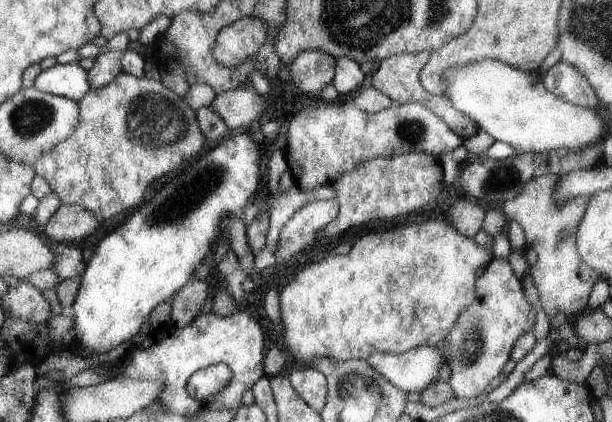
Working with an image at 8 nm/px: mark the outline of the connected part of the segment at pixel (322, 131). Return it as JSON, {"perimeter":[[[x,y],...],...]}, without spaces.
{"perimeter":[[[335,101],[321,107],[310,105],[296,112],[290,120],[284,149],[286,162],[295,185],[303,191],[333,183],[371,158],[388,158],[411,152],[441,157],[451,154],[464,142],[440,117],[415,102],[393,103],[383,111],[367,113],[357,109],[351,101]]]}

